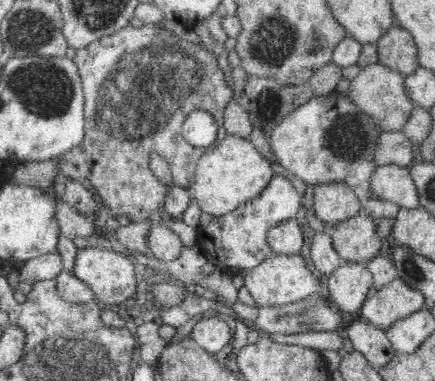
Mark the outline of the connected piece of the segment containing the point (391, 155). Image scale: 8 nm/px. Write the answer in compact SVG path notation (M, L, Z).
M402 130L384 131L378 136L378 142L376 142L374 163L376 166L394 164L407 167L416 156L414 147Z

